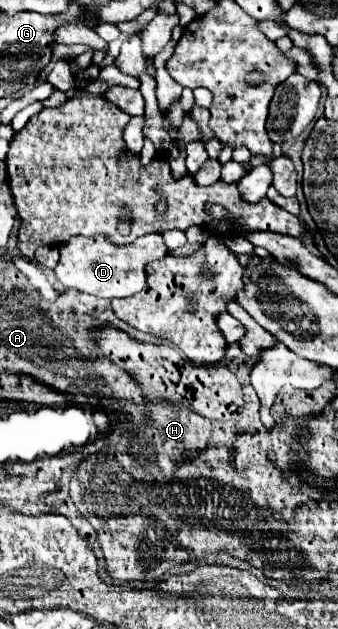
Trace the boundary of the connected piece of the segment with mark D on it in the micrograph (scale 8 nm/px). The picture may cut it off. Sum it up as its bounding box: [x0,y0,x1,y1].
[55,233,169,299]

